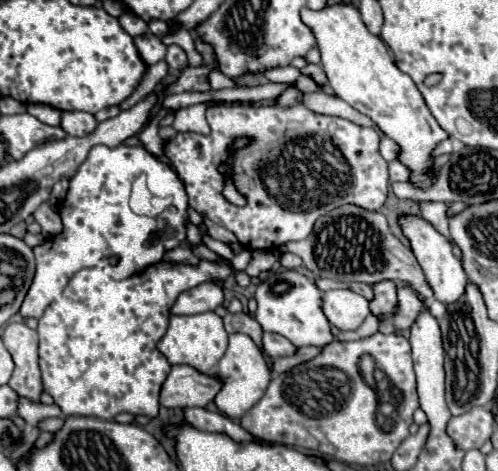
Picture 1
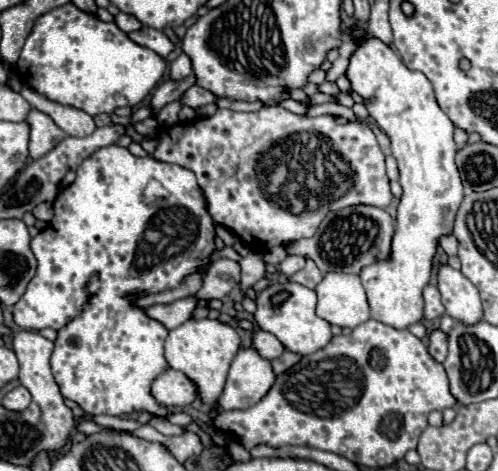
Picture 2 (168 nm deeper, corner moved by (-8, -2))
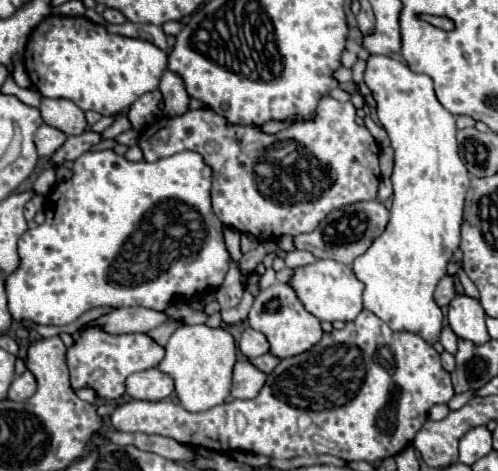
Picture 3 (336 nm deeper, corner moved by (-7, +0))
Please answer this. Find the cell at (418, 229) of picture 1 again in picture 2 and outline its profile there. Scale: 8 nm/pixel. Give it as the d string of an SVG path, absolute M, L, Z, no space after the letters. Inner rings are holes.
M448 264L438 270L438 288L446 314L462 324L476 324L482 320L482 302L478 288L458 270Z

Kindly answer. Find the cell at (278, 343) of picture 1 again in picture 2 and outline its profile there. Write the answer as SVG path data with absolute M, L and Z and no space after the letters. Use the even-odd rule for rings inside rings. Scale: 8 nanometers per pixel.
M264 330L252 332L252 348L266 360L280 358L284 352L284 346L280 344L280 340L276 336L272 336L270 332L264 332Z

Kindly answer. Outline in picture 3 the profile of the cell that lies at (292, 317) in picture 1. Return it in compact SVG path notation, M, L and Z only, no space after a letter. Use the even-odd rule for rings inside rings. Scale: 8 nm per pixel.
M273 284L273 286L261 290L251 306L249 324L253 330L259 330L267 336L267 340L271 344L271 354L275 354L279 358L289 358L289 356L307 352L323 336L321 322L311 312L305 310L305 306L299 302L295 290L291 290L289 284Z

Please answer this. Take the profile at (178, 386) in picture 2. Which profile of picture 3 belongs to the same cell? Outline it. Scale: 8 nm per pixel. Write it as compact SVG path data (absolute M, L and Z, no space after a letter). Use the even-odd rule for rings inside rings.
M149 368L135 372L127 378L127 394L135 400L159 402L173 394L175 382L169 374L163 374L159 368Z

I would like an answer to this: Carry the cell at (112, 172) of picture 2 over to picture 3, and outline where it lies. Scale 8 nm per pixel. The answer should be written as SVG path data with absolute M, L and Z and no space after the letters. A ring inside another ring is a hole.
M97 150L97 152L87 152L81 154L75 160L73 166L73 176L65 182L61 182L47 198L47 208L45 208L45 222L39 224L33 230L27 230L19 238L19 256L21 256L21 266L17 272L9 274L5 284L7 284L7 298L9 298L9 312L13 320L31 320L37 324L47 324L47 326L65 326L73 320L77 320L83 312L87 312L93 306L145 306L153 310L165 310L173 298L193 298L195 294L203 294L207 290L213 290L221 286L225 280L225 274L229 270L229 252L223 242L223 224L211 210L211 170L203 162L203 158L197 152L179 152L169 158L161 158L159 162L129 162L123 156L115 154L113 150Z

